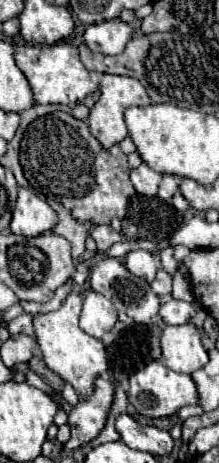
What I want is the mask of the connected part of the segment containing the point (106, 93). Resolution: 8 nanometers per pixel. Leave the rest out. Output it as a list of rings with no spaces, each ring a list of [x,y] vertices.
[[[101,75],[99,77],[99,89],[101,89],[101,97],[99,101],[93,105],[89,117],[87,117],[87,125],[91,129],[91,133],[101,141],[101,145],[105,149],[121,143],[127,137],[127,125],[123,121],[123,111],[127,107],[143,107],[149,105],[151,99],[147,95],[147,91],[143,89],[143,85],[133,79],[133,77],[123,77],[123,75]]]

